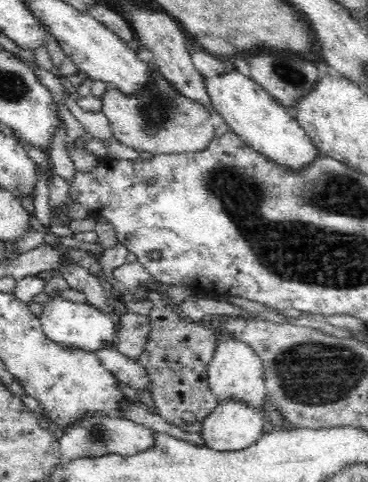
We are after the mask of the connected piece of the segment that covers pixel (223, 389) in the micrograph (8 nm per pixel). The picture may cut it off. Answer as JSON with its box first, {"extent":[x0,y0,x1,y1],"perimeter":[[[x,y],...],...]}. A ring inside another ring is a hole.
{"extent":[208,333,268,409],"perimeter":[[[221,333],[218,336],[217,348],[211,363],[209,363],[208,383],[217,401],[237,399],[249,402],[251,406],[264,409],[264,399],[268,395],[264,370],[261,359],[245,342]]]}

